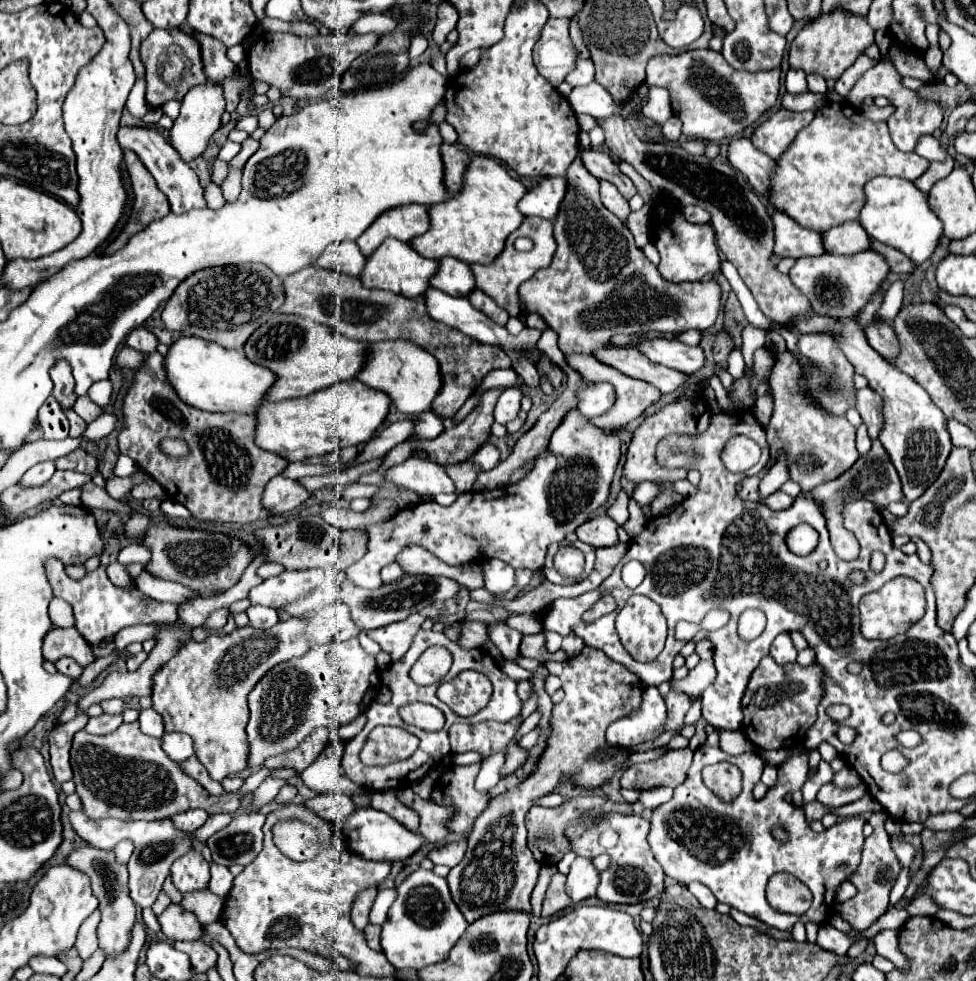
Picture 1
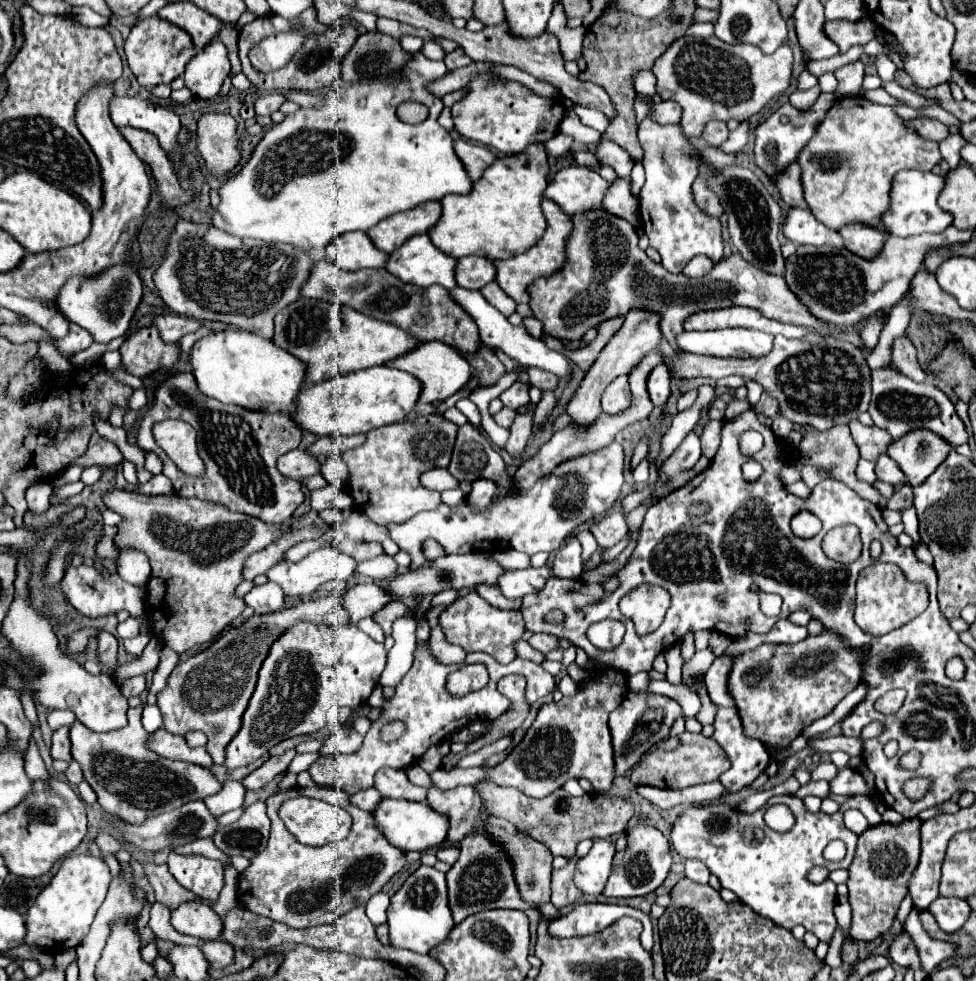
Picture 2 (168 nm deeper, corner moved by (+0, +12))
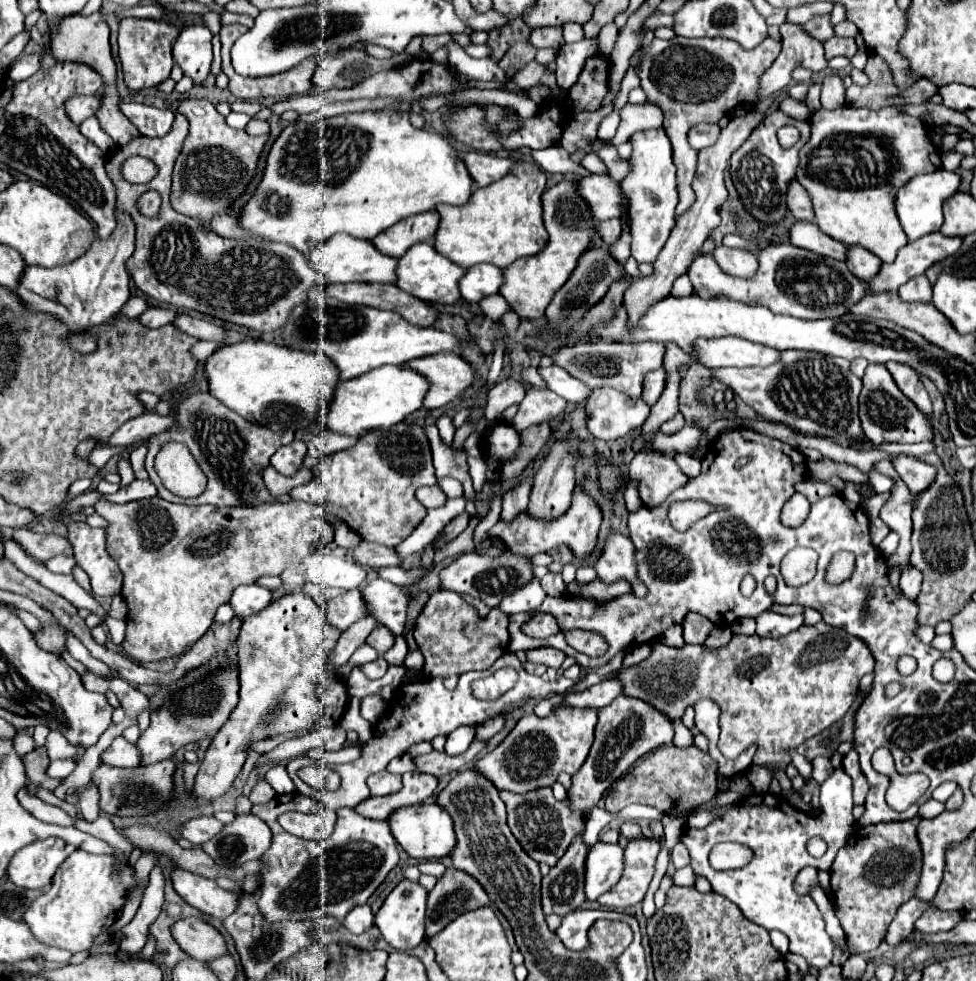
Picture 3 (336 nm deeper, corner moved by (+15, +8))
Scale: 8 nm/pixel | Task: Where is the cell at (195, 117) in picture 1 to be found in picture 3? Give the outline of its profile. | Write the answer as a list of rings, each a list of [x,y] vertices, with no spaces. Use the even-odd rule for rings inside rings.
[[[189,25],[183,27],[175,39],[175,63],[183,69],[185,75],[195,79],[195,85],[201,85],[211,71],[211,37],[213,33],[205,25]]]

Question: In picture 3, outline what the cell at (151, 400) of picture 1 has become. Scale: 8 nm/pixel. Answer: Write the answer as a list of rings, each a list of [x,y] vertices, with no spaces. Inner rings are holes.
[[[193,393],[191,397],[177,403],[175,417],[177,417],[177,425],[173,429],[149,439],[147,471],[149,471],[149,477],[155,483],[159,495],[163,499],[173,501],[173,503],[185,503],[187,501],[183,497],[175,497],[171,491],[167,491],[161,485],[161,479],[159,479],[155,467],[153,467],[153,459],[159,453],[159,449],[165,443],[175,441],[175,443],[183,443],[185,447],[189,447],[191,455],[195,455],[195,459],[199,461],[201,469],[205,471],[205,475],[209,479],[205,493],[199,495],[197,499],[193,499],[193,505],[211,503],[211,505],[223,507],[223,505],[261,505],[265,501],[275,503],[275,499],[265,489],[261,471],[263,471],[265,465],[269,465],[269,457],[279,447],[293,441],[293,431],[291,429],[281,431],[279,435],[275,435],[271,429],[249,423],[243,417],[239,417],[237,413],[229,411],[221,401],[217,401],[209,393]]]

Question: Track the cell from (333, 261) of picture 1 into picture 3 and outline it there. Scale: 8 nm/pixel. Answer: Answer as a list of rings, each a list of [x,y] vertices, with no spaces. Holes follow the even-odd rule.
[[[337,233],[329,241],[319,245],[311,253],[309,263],[317,273],[327,277],[329,283],[397,283],[397,259],[379,253],[371,241],[361,241],[349,237],[347,233]]]

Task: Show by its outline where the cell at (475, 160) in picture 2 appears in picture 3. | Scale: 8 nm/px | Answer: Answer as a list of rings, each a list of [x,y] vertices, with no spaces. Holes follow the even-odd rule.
[[[471,151],[461,157],[463,157],[473,181],[477,183],[477,187],[485,187],[485,185],[491,185],[493,181],[499,181],[515,165],[515,161],[509,157],[499,157],[499,155],[491,155],[491,153],[479,153],[479,151]]]

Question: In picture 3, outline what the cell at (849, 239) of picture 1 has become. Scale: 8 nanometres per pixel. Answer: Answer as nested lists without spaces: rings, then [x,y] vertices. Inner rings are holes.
[[[849,247],[849,257],[847,257],[847,267],[849,271],[859,277],[861,281],[871,281],[879,269],[881,269],[883,261],[869,253],[867,249],[861,249],[861,247]]]

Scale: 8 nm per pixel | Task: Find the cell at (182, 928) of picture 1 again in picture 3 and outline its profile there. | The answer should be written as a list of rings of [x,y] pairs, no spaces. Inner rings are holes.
[[[199,917],[179,919],[173,925],[173,937],[187,955],[203,963],[227,955],[227,943],[223,935]]]

